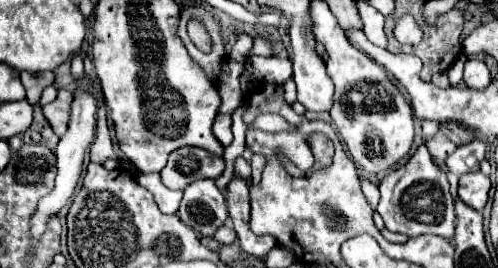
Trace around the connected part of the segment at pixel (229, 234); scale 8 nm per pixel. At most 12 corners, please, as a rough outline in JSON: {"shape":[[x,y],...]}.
{"shape":[[229,223],[215,233],[215,239],[233,245],[237,233]]}

